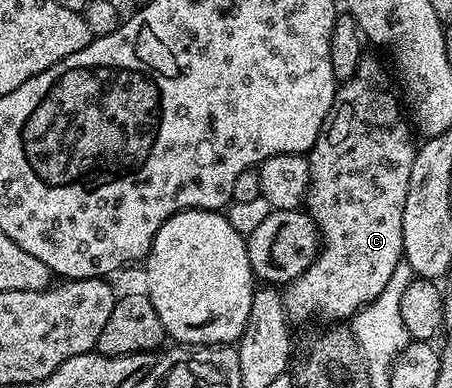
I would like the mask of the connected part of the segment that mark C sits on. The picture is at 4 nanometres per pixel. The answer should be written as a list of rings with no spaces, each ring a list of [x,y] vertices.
[[[365,65],[363,67],[363,70],[361,73],[357,74],[355,78],[351,78],[349,82],[343,83],[337,89],[336,91],[336,99],[334,100],[334,104],[332,105],[332,111],[328,113],[326,116],[326,120],[322,124],[322,128],[318,132],[318,140],[315,142],[314,145],[312,145],[311,150],[308,151],[306,157],[308,160],[308,163],[310,164],[310,180],[312,183],[308,186],[308,197],[306,199],[306,212],[308,215],[311,216],[312,219],[316,221],[316,229],[320,232],[320,250],[316,253],[316,258],[314,261],[310,264],[310,268],[306,268],[306,272],[302,272],[294,281],[287,283],[283,287],[282,290],[282,297],[284,299],[284,311],[288,313],[289,319],[293,323],[296,322],[324,322],[320,324],[340,324],[343,323],[345,320],[351,320],[355,318],[356,313],[359,312],[360,309],[363,308],[363,306],[366,306],[370,304],[373,300],[376,299],[378,296],[378,292],[382,292],[382,288],[386,288],[386,284],[390,284],[390,276],[394,276],[394,268],[398,268],[398,264],[401,262],[401,260],[404,257],[404,248],[403,248],[403,228],[402,228],[402,222],[403,222],[403,213],[405,211],[406,207],[406,192],[410,192],[410,168],[414,164],[414,156],[416,155],[417,149],[418,149],[418,142],[417,139],[412,139],[412,134],[414,135],[413,127],[410,125],[409,119],[406,117],[405,111],[404,114],[402,111],[400,111],[400,102],[401,99],[398,97],[396,99],[396,94],[392,90],[379,90],[379,86],[382,85],[384,82],[384,74],[382,71],[379,70],[376,66],[368,66]]]

